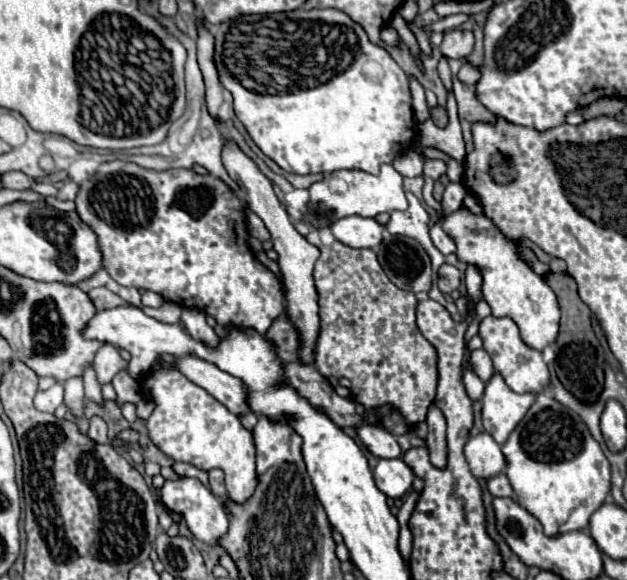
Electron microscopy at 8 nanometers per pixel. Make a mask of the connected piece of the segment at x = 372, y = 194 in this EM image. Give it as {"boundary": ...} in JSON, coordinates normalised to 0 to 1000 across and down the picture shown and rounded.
{"boundary":[[[611,283],[604,303],[595,303],[579,293],[528,297],[512,314],[499,317],[493,324],[493,334],[496,334],[496,362],[490,366],[490,386],[499,393],[522,393],[528,383],[560,372],[560,369],[595,376],[608,366],[627,366],[627,362],[649,359],[643,303],[624,283]]]}

